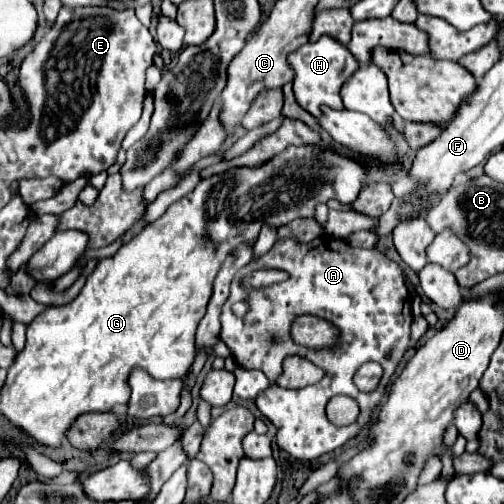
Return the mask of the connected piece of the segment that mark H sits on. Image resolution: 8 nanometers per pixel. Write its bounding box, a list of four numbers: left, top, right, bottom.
[287,35,357,117]

